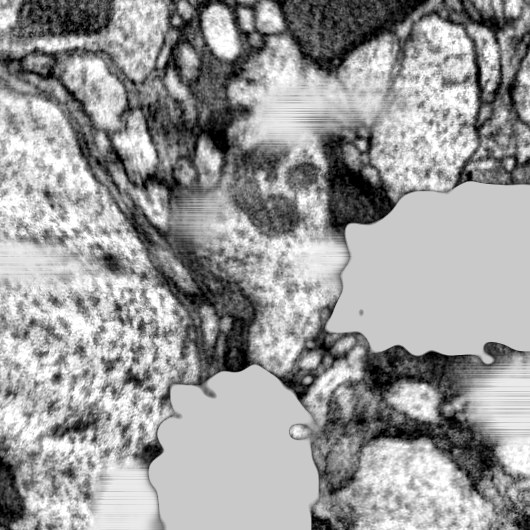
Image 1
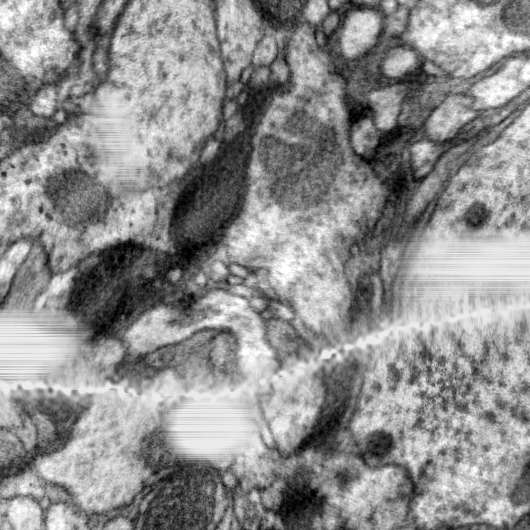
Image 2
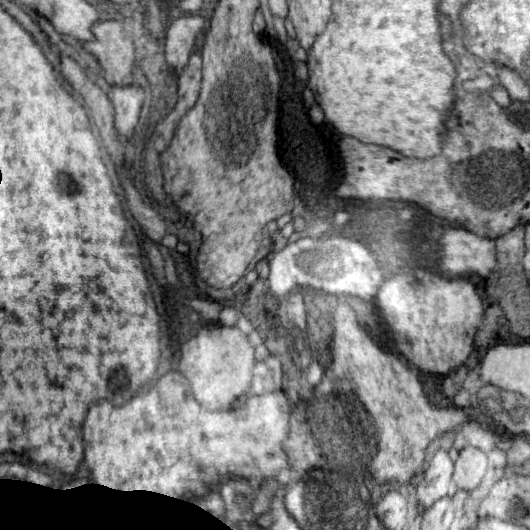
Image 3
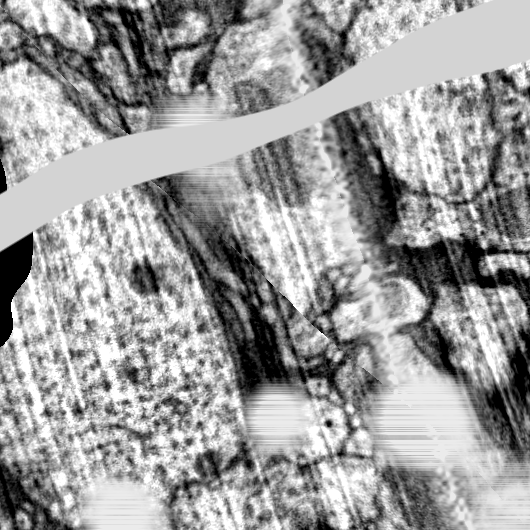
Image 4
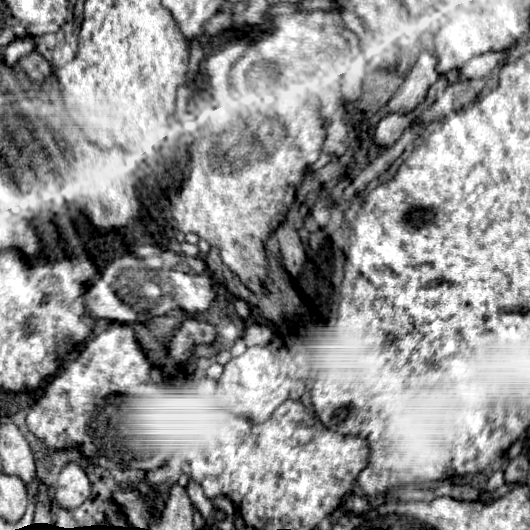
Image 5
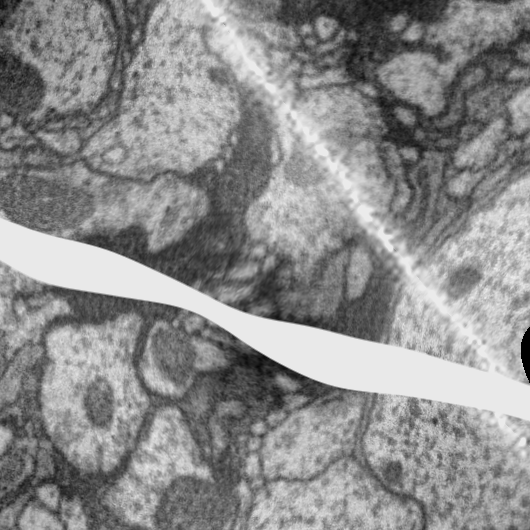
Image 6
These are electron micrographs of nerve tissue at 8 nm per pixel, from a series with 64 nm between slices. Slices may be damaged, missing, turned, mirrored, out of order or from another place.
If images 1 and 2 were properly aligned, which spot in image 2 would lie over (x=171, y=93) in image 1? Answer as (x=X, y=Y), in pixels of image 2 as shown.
(x=411, y=87)

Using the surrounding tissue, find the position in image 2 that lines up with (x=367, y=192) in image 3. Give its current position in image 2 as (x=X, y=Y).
(x=157, y=246)

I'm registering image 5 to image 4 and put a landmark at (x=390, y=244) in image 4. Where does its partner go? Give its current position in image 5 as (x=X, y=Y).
(x=132, y=221)

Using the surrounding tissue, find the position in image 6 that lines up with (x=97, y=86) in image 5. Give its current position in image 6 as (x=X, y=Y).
(x=139, y=134)

